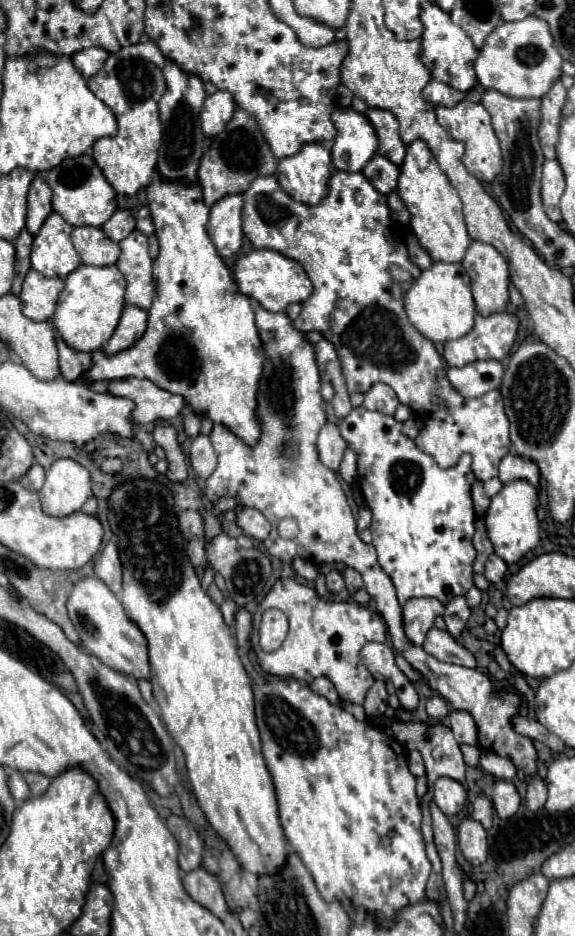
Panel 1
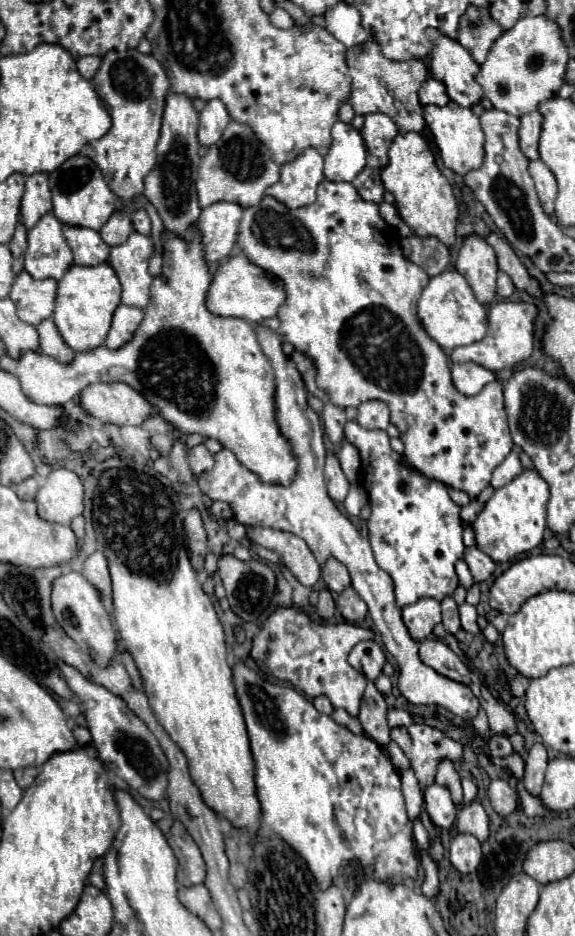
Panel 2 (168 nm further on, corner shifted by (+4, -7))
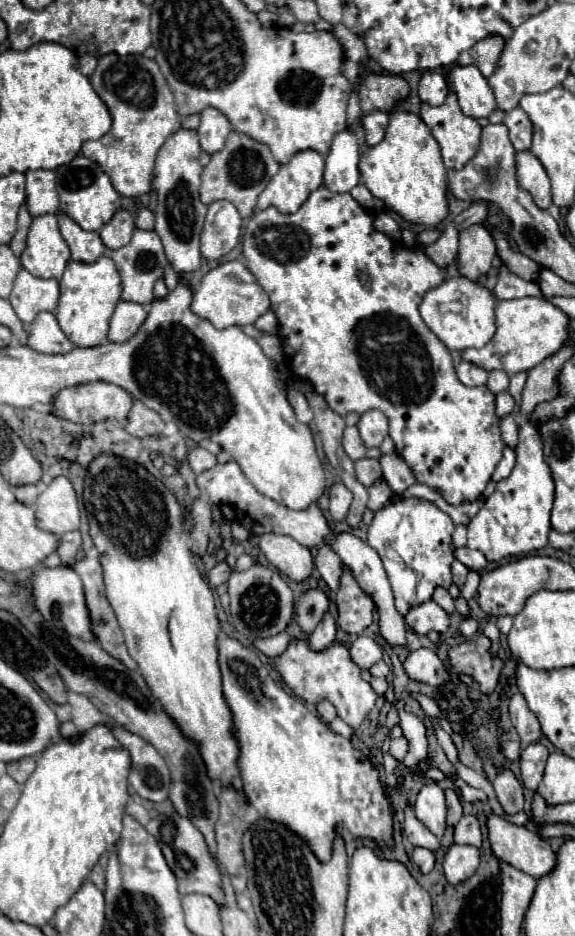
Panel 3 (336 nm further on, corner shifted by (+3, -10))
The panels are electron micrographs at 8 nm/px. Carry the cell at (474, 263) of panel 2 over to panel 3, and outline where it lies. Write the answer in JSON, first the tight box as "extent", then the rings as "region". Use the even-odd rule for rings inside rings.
{"extent":[457,224,497,282],"region":[[[473,224],[459,234],[457,268],[461,276],[473,282],[477,282],[481,276],[487,276],[495,254],[497,254],[495,240],[485,226]]]}

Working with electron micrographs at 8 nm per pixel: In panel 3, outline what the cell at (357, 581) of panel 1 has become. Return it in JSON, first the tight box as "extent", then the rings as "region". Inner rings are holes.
{"extent":[315,544,343,592],"region":[[[323,544],[317,550],[315,566],[317,566],[321,578],[325,580],[325,584],[335,592],[339,588],[339,578],[343,574],[343,564],[341,564],[339,556],[327,544]]]}

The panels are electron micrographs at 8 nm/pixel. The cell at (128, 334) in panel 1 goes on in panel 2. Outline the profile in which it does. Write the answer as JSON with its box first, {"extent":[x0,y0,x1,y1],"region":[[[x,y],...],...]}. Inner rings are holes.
{"extent":[106,305,144,349],"region":[[[120,305],[114,311],[112,317],[112,325],[106,337],[106,347],[110,349],[118,349],[122,347],[126,341],[130,341],[130,337],[134,335],[134,331],[138,329],[140,321],[144,317],[144,311],[138,307],[128,307],[128,305]]]}

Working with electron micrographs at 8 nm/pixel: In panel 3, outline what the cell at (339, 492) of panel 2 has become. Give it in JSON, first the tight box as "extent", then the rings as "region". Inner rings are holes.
{"extent":[327,482,353,522],"region":[[[335,482],[333,486],[329,486],[327,492],[329,492],[329,514],[331,514],[331,518],[337,522],[345,520],[347,508],[351,506],[351,500],[353,500],[351,492],[341,482]]]}

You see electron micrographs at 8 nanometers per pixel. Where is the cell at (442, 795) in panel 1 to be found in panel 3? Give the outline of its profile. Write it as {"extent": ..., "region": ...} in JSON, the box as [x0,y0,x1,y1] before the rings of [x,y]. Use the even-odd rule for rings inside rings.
{"extent":[415,782,447,838],"region":[[[435,782],[425,784],[417,794],[415,814],[437,838],[443,838],[447,830],[447,806],[443,788],[437,786]]]}

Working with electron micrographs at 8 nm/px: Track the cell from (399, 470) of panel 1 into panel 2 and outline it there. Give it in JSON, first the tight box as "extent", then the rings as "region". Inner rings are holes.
{"extent":[344,421,464,607],"region":[[[348,421],[344,433],[344,439],[356,445],[362,457],[362,485],[372,503],[368,539],[376,563],[388,571],[394,581],[396,603],[406,607],[424,597],[442,601],[452,595],[458,587],[454,563],[462,559],[464,553],[460,507],[450,499],[440,481],[400,465],[402,455],[390,449],[386,431],[368,431],[356,421]]]}

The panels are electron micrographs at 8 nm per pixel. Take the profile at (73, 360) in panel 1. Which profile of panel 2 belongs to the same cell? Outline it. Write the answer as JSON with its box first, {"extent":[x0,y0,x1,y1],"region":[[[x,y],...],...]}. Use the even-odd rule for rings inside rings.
{"extent":[36,319,74,363],"region":[[[52,319],[42,321],[36,329],[38,329],[38,335],[40,335],[40,351],[44,355],[50,355],[60,363],[70,363],[74,359],[74,351],[64,343],[64,339],[58,333]]]}

